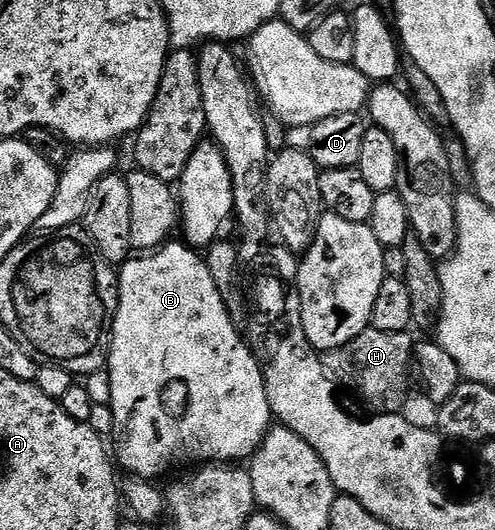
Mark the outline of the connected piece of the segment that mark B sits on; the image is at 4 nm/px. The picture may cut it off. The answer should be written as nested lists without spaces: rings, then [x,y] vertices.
[[[167,242],[157,250],[151,250],[145,254],[135,255],[133,258],[126,261],[121,265],[118,272],[118,309],[114,315],[114,331],[110,334],[110,354],[108,357],[108,371],[110,373],[110,385],[112,386],[112,398],[110,399],[110,409],[114,415],[114,431],[112,433],[113,439],[118,439],[118,456],[116,452],[116,464],[119,469],[122,468],[124,473],[129,474],[131,477],[142,477],[146,481],[153,481],[154,476],[162,476],[169,470],[173,464],[186,464],[190,463],[190,466],[201,466],[207,462],[242,462],[247,458],[254,455],[254,451],[262,445],[262,439],[265,438],[266,433],[270,431],[272,427],[272,417],[270,415],[270,407],[268,406],[268,394],[266,393],[266,377],[264,375],[263,365],[253,356],[251,345],[247,343],[244,336],[241,336],[239,329],[235,327],[232,315],[226,309],[224,302],[221,300],[220,292],[216,288],[216,282],[212,278],[212,274],[208,270],[205,259],[195,249],[187,246],[185,243],[179,242]]]

